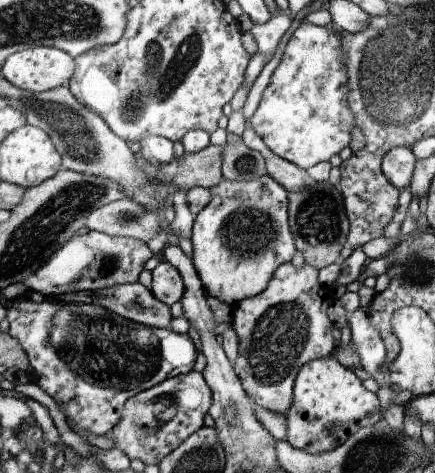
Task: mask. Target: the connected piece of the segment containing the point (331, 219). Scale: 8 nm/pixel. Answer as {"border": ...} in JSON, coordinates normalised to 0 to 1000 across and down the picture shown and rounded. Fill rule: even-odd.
{"border":[[[708,389],[694,404],[664,406],[662,476],[676,497],[680,526],[694,535],[703,558],[740,569],[763,556],[782,556],[791,543],[791,520],[802,518],[807,461],[791,433],[789,402],[772,391]]]}

